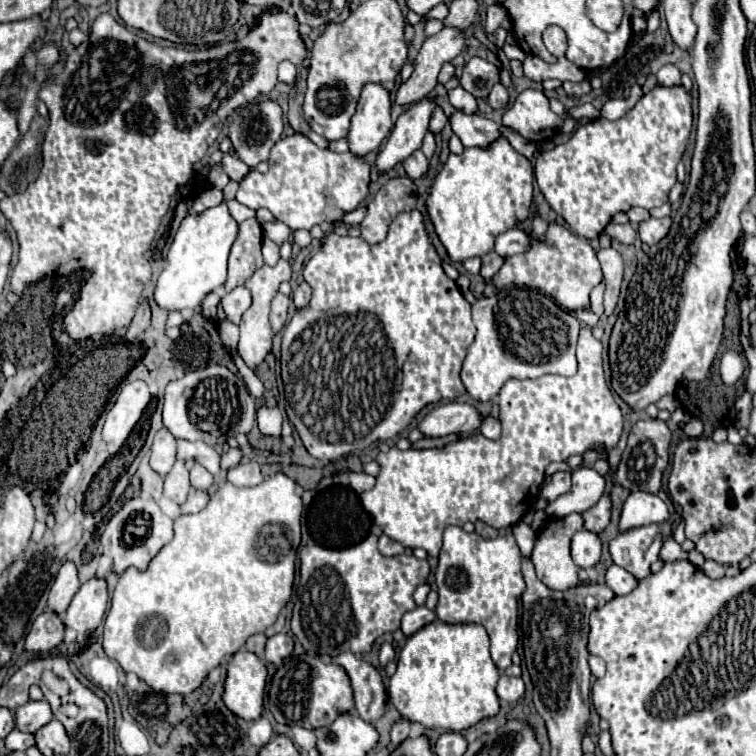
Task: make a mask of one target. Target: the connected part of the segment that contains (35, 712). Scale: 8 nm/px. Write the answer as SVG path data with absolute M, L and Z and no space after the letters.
M29 700L25 706L19 706L15 712L17 728L23 732L31 732L31 734L37 732L41 726L49 724L51 720L53 720L53 712L47 700L41 700L41 702Z

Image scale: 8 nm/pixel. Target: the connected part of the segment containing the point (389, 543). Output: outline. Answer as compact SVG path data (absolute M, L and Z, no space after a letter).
M385 534L379 538L379 550L381 550L381 554L385 554L385 556L399 556L399 554L403 554L403 546L401 546L399 542L391 540L391 538L385 536Z

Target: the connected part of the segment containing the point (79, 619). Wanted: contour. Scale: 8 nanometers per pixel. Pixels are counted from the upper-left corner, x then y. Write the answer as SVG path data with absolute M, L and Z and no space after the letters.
M91 578L85 584L81 584L79 592L71 600L63 622L67 628L73 628L77 632L77 640L83 642L93 634L93 630L103 622L105 610L107 610L107 582L105 578Z

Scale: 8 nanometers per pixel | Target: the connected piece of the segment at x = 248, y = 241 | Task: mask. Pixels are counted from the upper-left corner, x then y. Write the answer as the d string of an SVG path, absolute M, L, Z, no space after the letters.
M255 218L239 224L237 240L229 254L229 276L225 282L227 292L231 292L235 286L241 286L263 264L261 236L261 224Z

